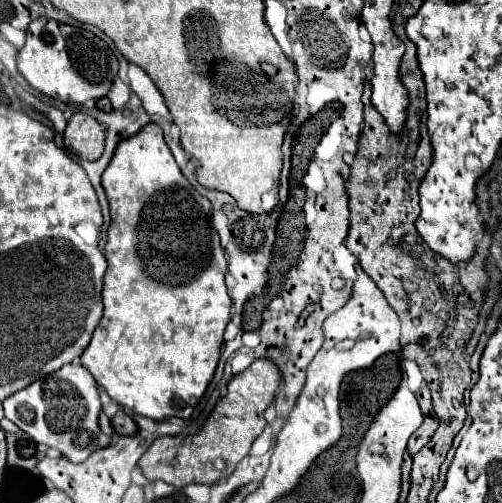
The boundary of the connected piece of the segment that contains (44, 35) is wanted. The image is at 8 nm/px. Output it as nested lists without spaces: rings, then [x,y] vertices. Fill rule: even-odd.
[[[37,18],[27,28],[27,42],[17,54],[17,68],[35,90],[39,90],[51,98],[57,98],[61,102],[83,104],[85,100],[91,100],[91,98],[97,100],[97,98],[107,96],[107,92],[113,84],[113,78],[117,76],[117,56],[107,46],[107,42],[97,38],[93,32],[75,28],[69,24],[51,22],[51,18]]]

